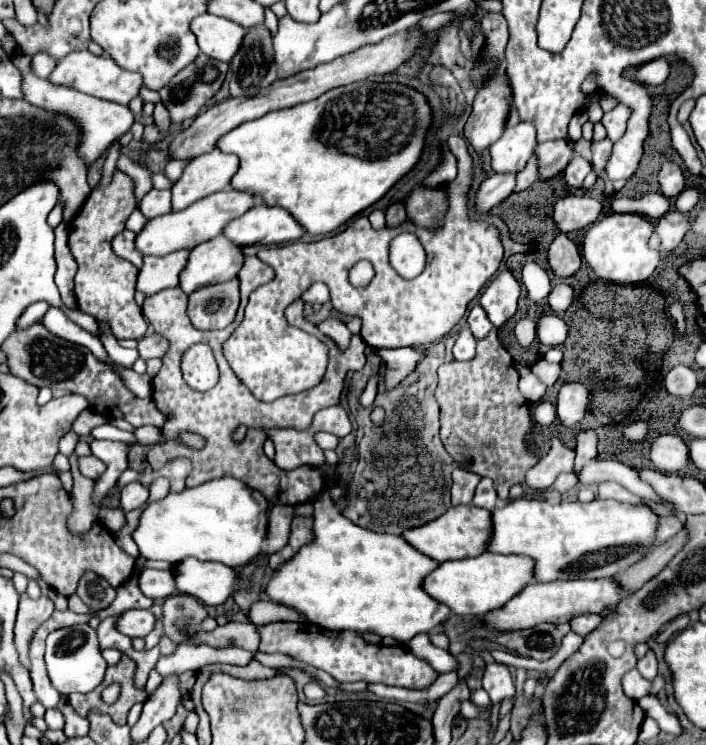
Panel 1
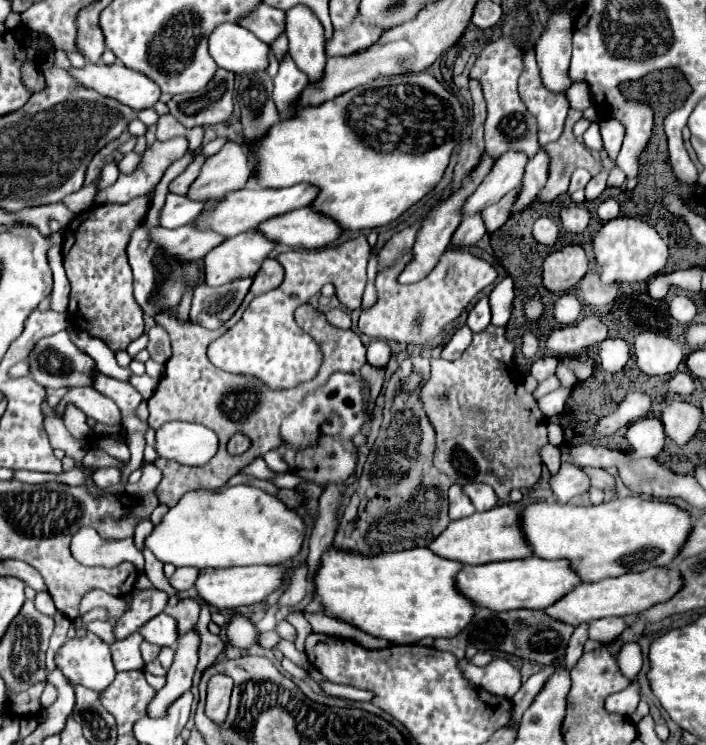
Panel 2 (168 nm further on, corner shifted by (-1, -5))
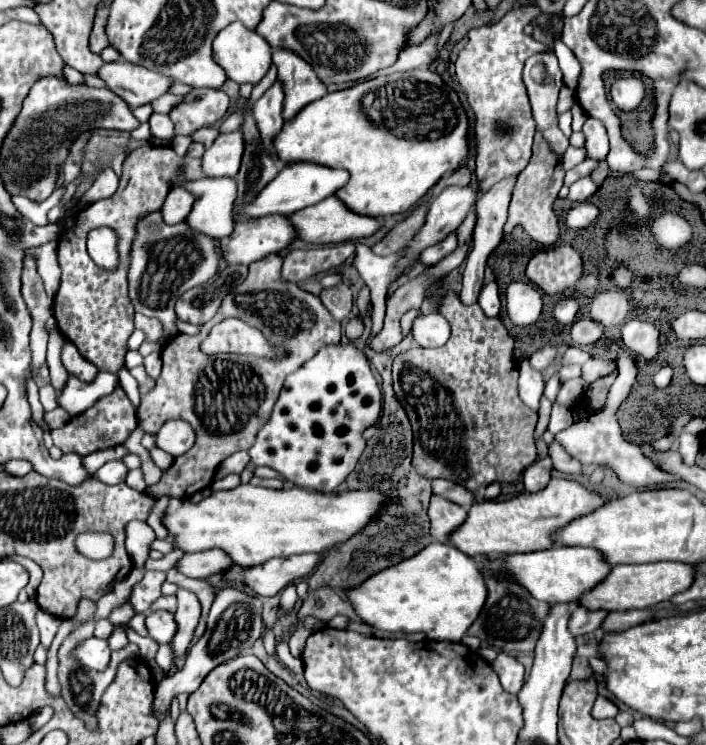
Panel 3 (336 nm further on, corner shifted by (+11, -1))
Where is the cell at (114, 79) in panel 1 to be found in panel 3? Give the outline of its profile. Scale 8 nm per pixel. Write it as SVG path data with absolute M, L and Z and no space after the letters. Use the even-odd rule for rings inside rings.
M128 61L104 63L98 77L104 79L108 89L122 97L132 109L152 103L154 99L164 95L174 83L172 77L160 75Z

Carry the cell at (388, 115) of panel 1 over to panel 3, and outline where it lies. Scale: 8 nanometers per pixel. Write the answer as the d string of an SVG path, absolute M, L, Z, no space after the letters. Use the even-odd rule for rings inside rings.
M414 69L414 71L406 71L406 73L394 73L394 75L376 77L376 79L358 83L358 85L354 85L350 89L328 93L324 99L318 99L318 101L306 105L304 111L300 111L292 121L288 121L284 125L284 129L280 131L280 135L274 141L274 149L276 149L278 157L284 163L290 163L290 161L316 161L316 163L322 163L322 165L334 165L336 169L342 169L342 167L348 169L352 181L344 189L340 189L340 193L336 193L336 197L342 197L342 201L348 207L356 209L358 213L368 213L370 217L386 217L386 215L396 215L396 213L410 211L446 173L456 171L466 161L466 157L468 157L468 115L466 115L466 109L462 107L462 103L458 99L458 93L454 89L450 89L442 81L442 77L438 73L434 73L430 69Z

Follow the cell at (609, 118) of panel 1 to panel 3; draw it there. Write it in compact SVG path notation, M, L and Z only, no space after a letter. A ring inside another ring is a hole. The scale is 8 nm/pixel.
M588 117L582 133L586 135L584 149L586 149L588 159L606 159L610 147L608 147L608 135L606 135L604 125L600 125L600 121Z

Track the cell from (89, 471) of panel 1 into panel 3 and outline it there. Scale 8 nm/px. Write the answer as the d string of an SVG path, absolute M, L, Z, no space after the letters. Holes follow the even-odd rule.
M110 461L96 471L96 479L100 479L106 485L124 483L126 475L128 475L128 467L124 465L124 461Z

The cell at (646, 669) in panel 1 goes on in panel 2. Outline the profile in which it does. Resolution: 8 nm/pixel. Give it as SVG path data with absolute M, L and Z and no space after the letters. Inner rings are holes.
M634 681L628 689L610 695L606 701L606 709L614 713L624 713L626 717L630 717L636 711L638 701L640 701L640 683Z

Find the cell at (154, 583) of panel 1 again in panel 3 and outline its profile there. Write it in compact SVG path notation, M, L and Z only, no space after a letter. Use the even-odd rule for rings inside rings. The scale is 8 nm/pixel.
M210 549L210 551L200 551L200 553L186 553L178 563L178 571L182 571L186 577L196 577L196 579L206 579L216 573L224 573L230 567L234 567L234 561L230 555L222 549Z

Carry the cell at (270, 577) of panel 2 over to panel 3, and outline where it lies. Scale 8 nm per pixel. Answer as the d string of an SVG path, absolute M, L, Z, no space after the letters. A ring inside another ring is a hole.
M304 553L292 555L288 559L270 559L264 565L250 569L236 565L226 575L230 581L248 583L262 597L272 597L280 593L288 583L310 575L320 561L322 557L318 553Z

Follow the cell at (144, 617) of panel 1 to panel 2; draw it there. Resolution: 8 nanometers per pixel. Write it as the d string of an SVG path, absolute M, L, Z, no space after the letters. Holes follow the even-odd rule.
M160 613L154 619L150 619L148 623L144 623L138 629L138 633L144 637L144 641L156 643L156 645L162 645L162 647L172 647L178 639L176 623L166 613Z

